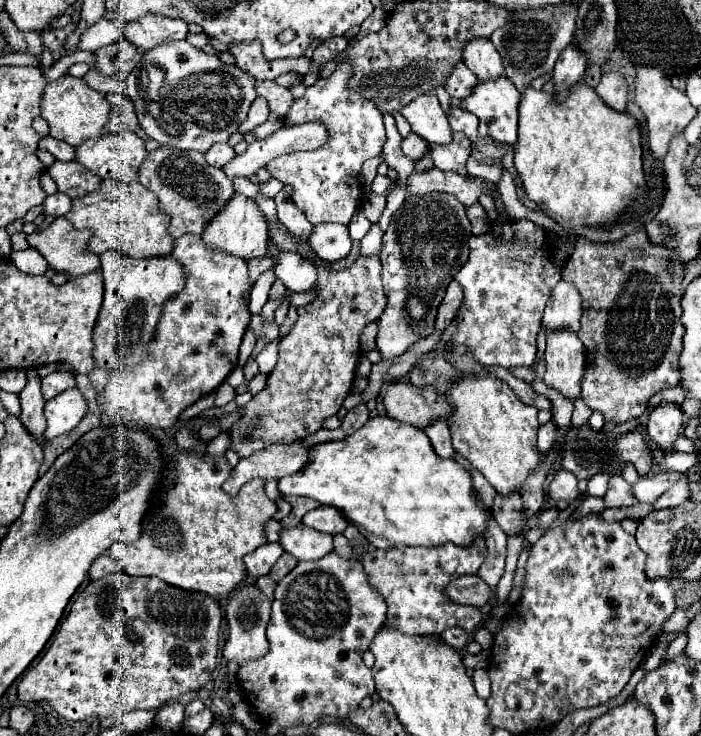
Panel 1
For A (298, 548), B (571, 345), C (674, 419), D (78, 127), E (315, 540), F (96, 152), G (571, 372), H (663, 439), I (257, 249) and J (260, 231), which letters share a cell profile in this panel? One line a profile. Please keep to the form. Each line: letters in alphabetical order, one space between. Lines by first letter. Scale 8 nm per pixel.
A E
B G
C H
D
F
I J

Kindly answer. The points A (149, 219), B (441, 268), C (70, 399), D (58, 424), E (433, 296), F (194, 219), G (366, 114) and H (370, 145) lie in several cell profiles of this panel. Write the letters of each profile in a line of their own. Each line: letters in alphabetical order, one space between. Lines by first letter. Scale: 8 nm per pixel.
A
B E
C D
F
G H

